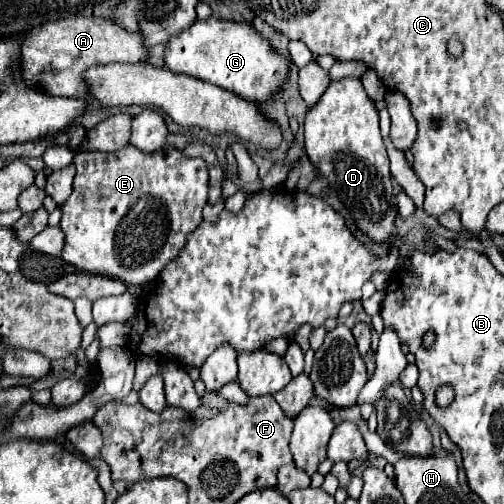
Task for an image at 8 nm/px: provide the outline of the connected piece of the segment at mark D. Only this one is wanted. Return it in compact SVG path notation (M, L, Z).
M343 78L343 80L331 82L325 94L319 98L319 102L313 108L309 108L305 116L305 152L309 160L317 166L317 170L325 176L325 180L329 182L329 188L345 204L355 226L365 236L369 236L373 242L383 244L387 250L401 250L405 246L405 240L395 230L397 204L391 188L387 148L379 134L379 110L375 108L373 100L367 96L361 84L361 78Z

